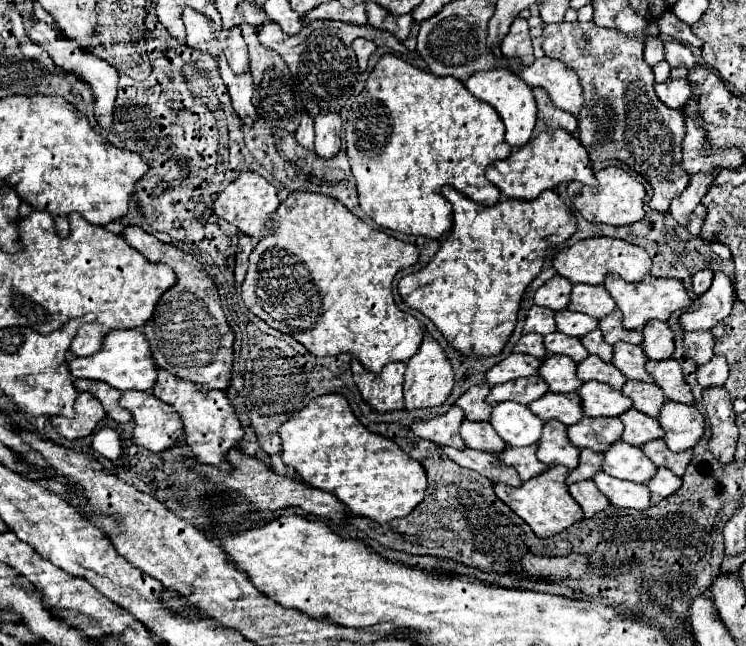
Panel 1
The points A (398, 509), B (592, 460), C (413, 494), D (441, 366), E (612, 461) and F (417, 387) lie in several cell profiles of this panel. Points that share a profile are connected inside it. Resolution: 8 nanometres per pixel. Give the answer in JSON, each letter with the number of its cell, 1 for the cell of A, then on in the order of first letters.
{"A":1,"B":2,"C":1,"D":3,"E":4,"F":3}

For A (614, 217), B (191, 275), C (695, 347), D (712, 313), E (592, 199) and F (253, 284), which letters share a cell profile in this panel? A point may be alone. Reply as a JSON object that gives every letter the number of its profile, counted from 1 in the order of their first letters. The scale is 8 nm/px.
{"A":1,"B":2,"C":3,"D":4,"E":1,"F":5}

